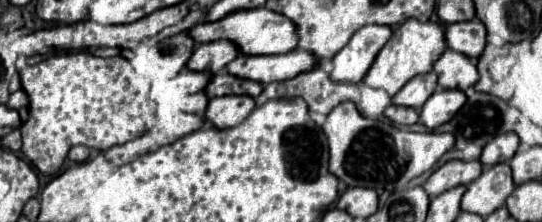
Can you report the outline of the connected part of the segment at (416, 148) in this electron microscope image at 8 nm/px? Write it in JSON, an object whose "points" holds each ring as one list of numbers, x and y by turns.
{"points":[[344,101,330,111,322,131,330,149,330,173,350,187,370,187,376,191,400,191,414,177,430,171,438,159,454,147,450,133,410,133,396,129,386,121,372,121,356,109,352,101]]}

